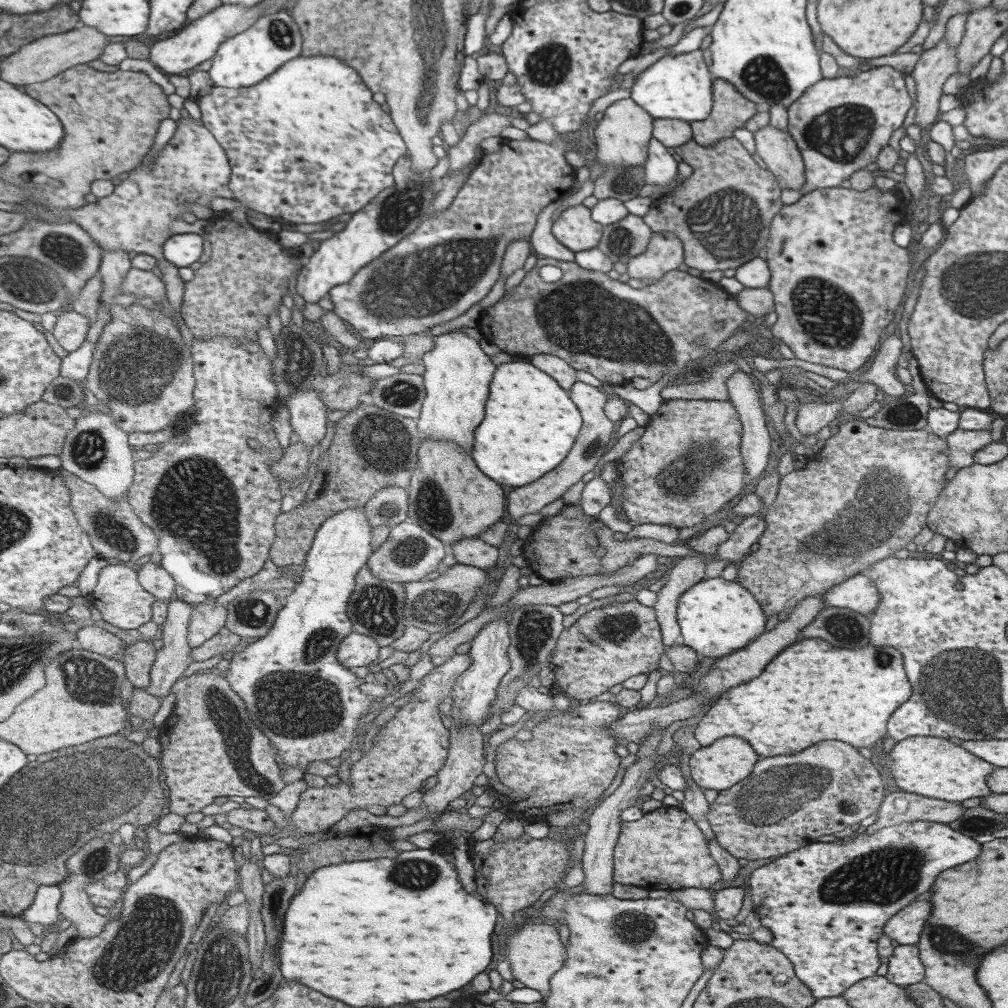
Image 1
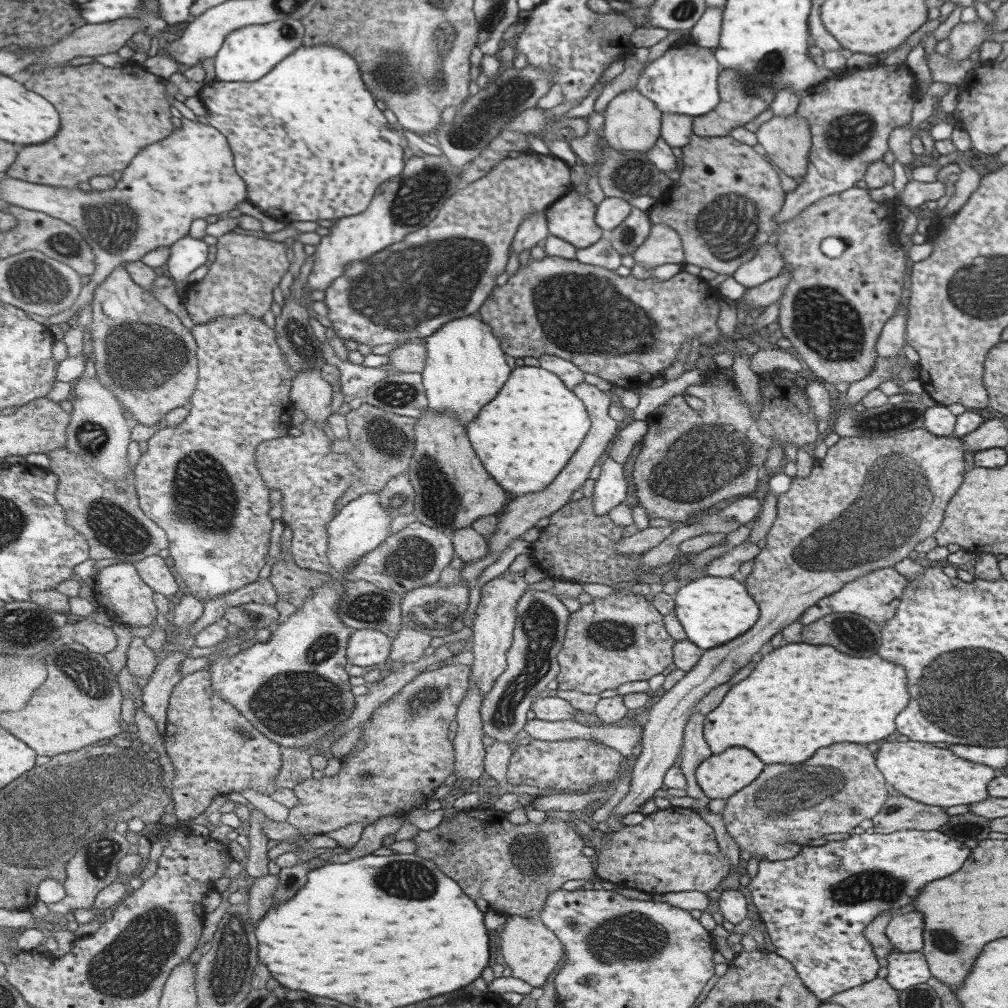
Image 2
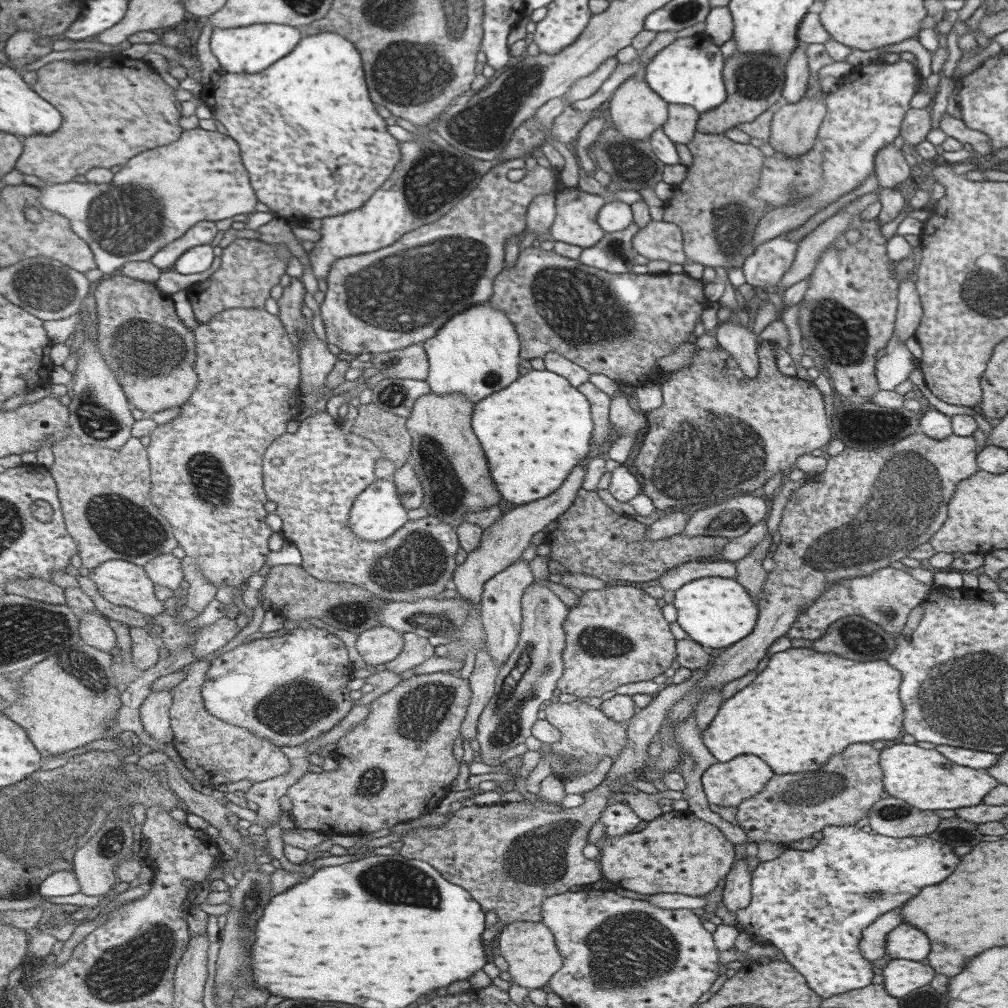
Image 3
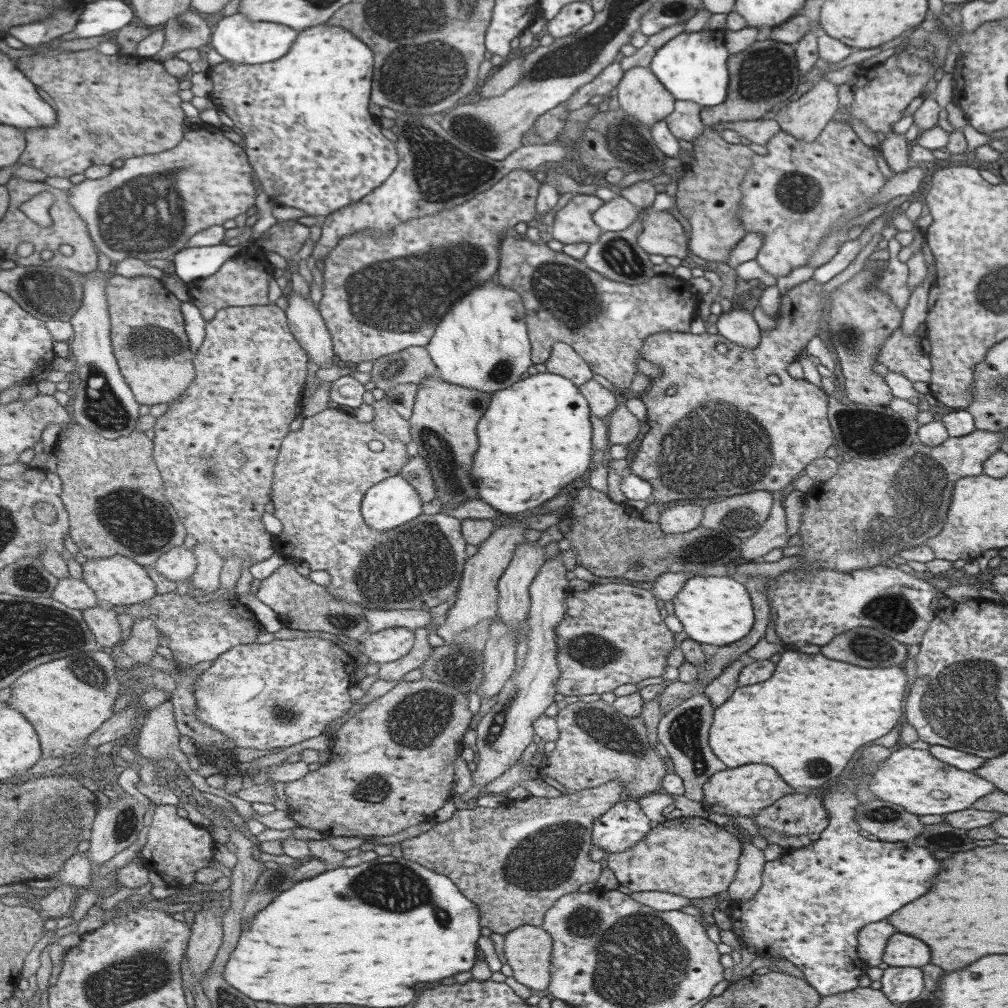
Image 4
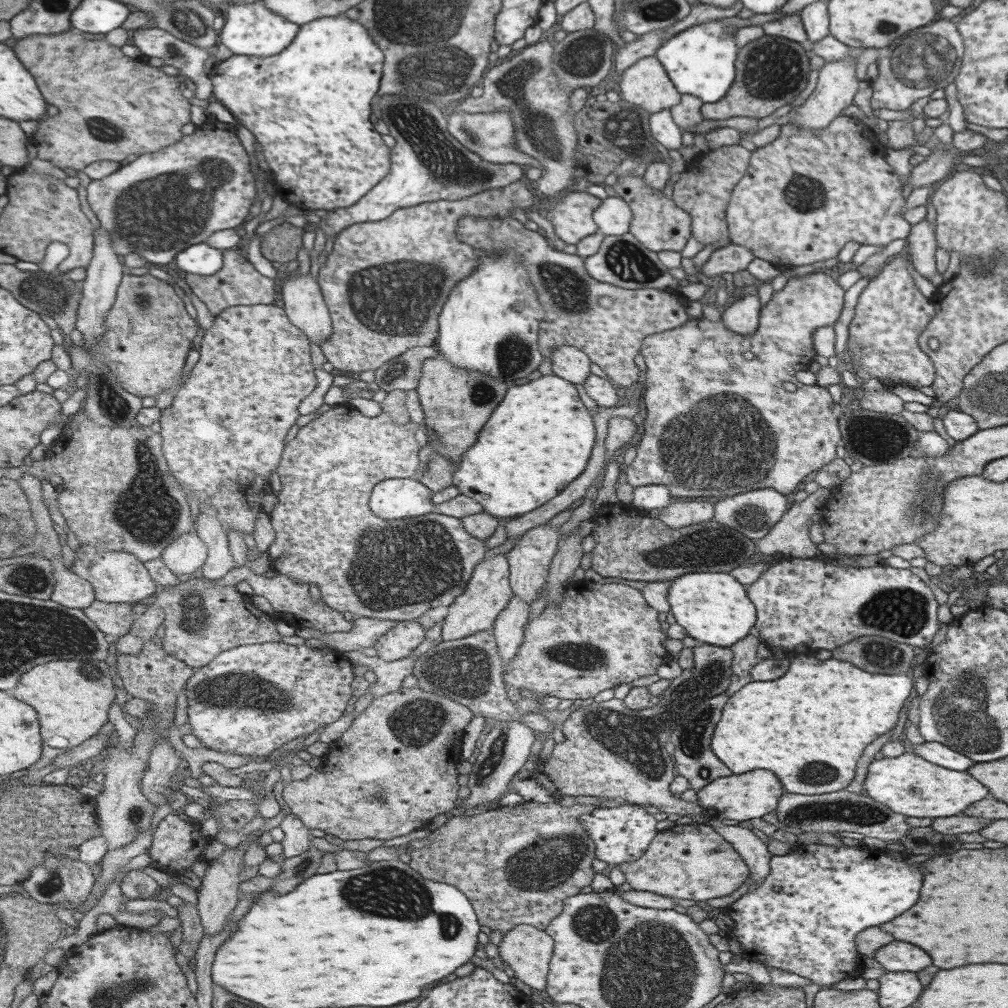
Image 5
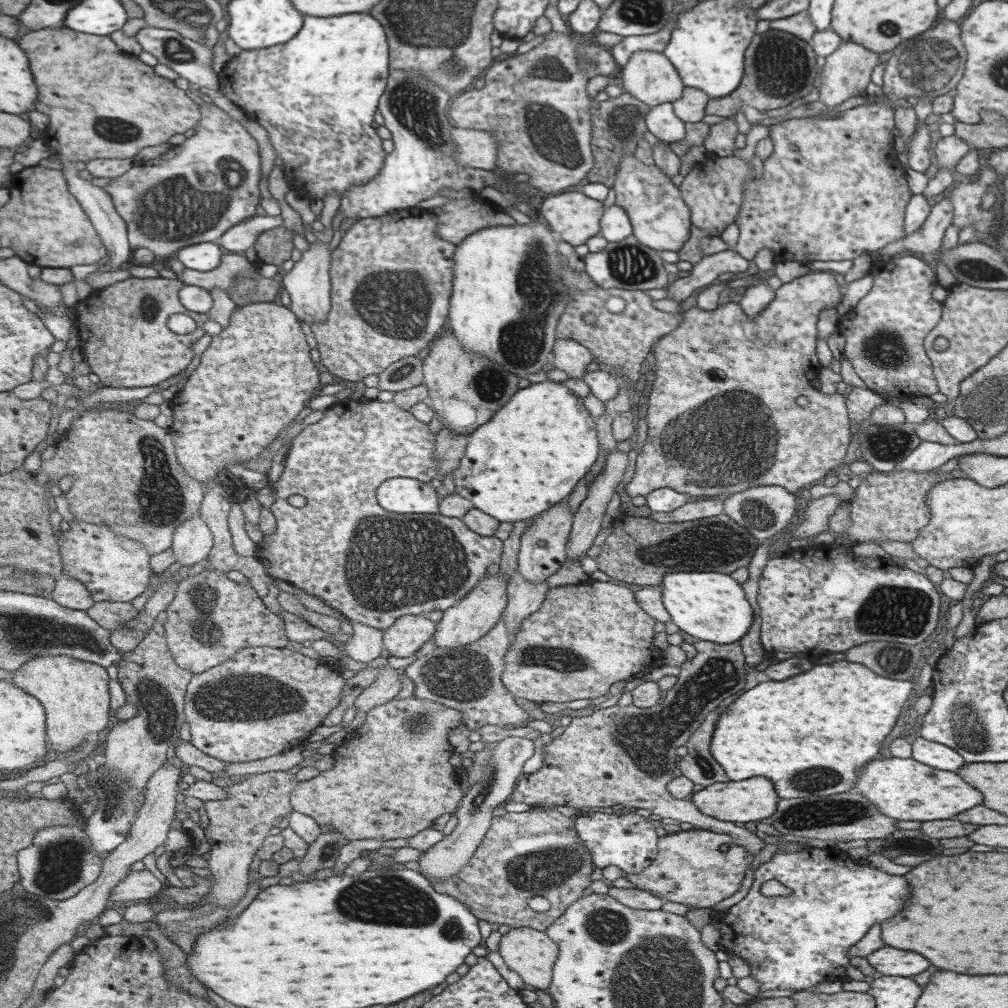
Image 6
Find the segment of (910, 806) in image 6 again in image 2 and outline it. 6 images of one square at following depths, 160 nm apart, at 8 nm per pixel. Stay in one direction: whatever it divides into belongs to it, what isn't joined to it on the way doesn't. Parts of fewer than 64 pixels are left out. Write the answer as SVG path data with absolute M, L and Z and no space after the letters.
M910 739L906 742L886 740L877 754L879 754L879 770L883 770L883 778L891 783L891 788L911 800L943 809L985 800L989 796L985 786L991 778L995 778L995 770L979 766L977 762L961 759L953 751L935 748L933 743Z

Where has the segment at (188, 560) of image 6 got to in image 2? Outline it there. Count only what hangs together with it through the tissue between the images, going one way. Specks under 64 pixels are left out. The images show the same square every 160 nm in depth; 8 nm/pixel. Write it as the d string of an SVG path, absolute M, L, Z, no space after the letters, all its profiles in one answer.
M152 555L136 564L141 578L158 592L173 598L181 589L177 578L171 572L169 562L163 556Z

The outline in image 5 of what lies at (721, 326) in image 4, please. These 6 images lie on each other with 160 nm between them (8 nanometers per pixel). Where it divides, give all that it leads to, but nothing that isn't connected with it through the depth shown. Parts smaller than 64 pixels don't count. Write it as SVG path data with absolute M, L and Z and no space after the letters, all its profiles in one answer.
M745 296L736 302L729 301L721 310L720 319L729 332L739 336L749 336L758 328L759 314L758 296Z

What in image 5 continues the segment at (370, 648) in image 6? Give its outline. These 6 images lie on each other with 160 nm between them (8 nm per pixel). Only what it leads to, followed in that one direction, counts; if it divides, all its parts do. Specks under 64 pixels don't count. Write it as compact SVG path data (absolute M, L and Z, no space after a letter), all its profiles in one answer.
M356 617L353 628L349 632L324 633L318 640L329 644L330 648L340 652L375 648L377 641L397 623L397 620Z

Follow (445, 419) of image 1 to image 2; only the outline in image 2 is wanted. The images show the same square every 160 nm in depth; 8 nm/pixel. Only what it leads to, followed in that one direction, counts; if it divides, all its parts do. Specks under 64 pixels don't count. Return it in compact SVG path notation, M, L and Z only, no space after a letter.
M470 315L443 325L438 333L425 340L428 351L426 367L422 372L429 409L451 413L467 426L483 404L493 400L511 368L505 364L501 340L480 316Z

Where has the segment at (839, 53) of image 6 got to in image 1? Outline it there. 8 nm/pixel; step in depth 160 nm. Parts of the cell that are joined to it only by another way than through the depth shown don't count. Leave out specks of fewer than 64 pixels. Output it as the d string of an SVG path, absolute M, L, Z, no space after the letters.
M766 125L752 135L756 153L765 168L778 178L779 186L799 190L805 182L805 163L788 130Z

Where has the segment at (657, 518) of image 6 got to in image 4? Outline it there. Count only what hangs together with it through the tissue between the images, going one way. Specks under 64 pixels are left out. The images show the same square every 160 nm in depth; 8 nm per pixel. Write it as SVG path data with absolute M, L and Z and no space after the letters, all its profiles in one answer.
M684 503L660 510L657 524L665 534L684 533L699 527L701 519L701 505Z

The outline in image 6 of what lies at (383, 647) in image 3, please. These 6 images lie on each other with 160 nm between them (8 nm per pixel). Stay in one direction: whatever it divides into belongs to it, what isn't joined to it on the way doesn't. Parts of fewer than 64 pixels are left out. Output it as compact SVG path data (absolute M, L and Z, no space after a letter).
M408 614L385 631L384 648L390 656L407 658L419 652L438 630L438 623L424 615Z

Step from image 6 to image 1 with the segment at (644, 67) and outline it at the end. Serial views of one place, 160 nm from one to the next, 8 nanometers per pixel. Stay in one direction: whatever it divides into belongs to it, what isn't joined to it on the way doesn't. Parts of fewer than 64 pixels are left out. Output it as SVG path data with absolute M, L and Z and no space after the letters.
M623 98L605 108L602 118L593 130L595 156L599 164L595 170L609 167L632 167L646 161L647 149L653 136L653 119L631 98Z

